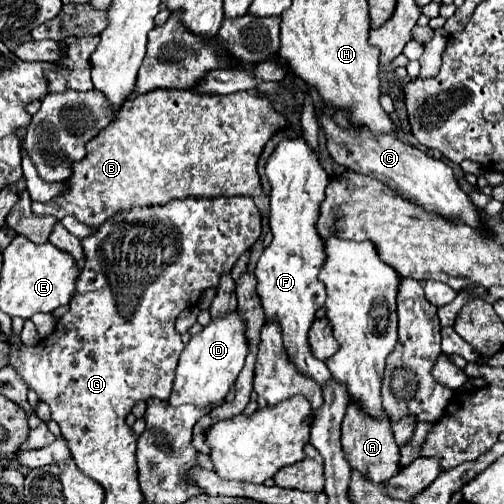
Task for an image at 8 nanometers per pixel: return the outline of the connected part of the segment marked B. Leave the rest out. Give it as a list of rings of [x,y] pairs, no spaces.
[[[153,90],[123,102],[113,122],[87,142],[87,156],[71,166],[71,176],[65,182],[63,194],[51,202],[33,202],[31,208],[39,216],[55,214],[59,220],[71,214],[79,222],[99,228],[113,214],[135,206],[163,206],[171,200],[185,200],[189,196],[255,198],[261,194],[257,160],[271,134],[283,126],[287,126],[287,120],[273,110],[267,98],[259,98],[253,92],[203,96],[193,90]]]

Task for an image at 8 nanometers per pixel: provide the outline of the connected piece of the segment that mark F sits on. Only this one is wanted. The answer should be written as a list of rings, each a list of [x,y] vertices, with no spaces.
[[[303,136],[281,140],[265,162],[265,174],[271,184],[269,228],[273,232],[273,242],[263,250],[255,266],[257,294],[265,310],[265,320],[277,320],[281,326],[289,360],[297,370],[301,370],[301,374],[313,378],[319,386],[325,386],[333,376],[325,362],[313,356],[307,334],[315,320],[315,312],[323,308],[327,298],[323,284],[319,284],[319,268],[323,268],[323,260],[327,256],[323,254],[323,240],[319,240],[315,222],[319,216],[319,204],[325,198],[329,174]]]

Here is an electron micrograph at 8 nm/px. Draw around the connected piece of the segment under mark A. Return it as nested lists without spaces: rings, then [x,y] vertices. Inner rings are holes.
[[[349,404],[347,414],[343,418],[343,436],[341,436],[345,460],[349,462],[351,470],[359,472],[363,478],[371,480],[373,484],[383,484],[399,474],[399,448],[393,440],[393,432],[389,420],[375,420],[371,416],[363,416],[355,404]]]

